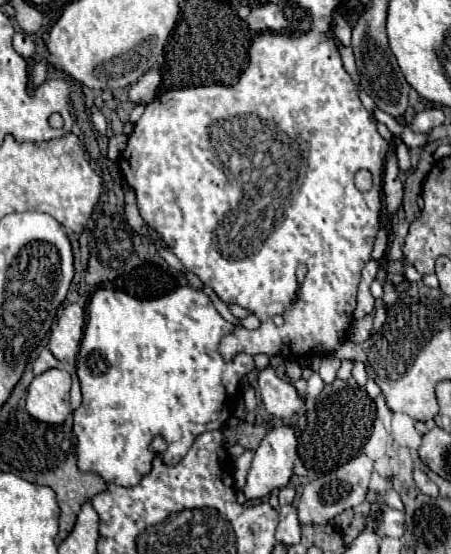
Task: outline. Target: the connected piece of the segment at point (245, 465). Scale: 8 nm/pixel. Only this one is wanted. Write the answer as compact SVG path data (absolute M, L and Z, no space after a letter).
M245 450L245 454L235 460L235 482L237 482L239 492L243 492L245 478L247 478L249 466L251 466L251 458L253 458L253 452L251 452L251 450Z

